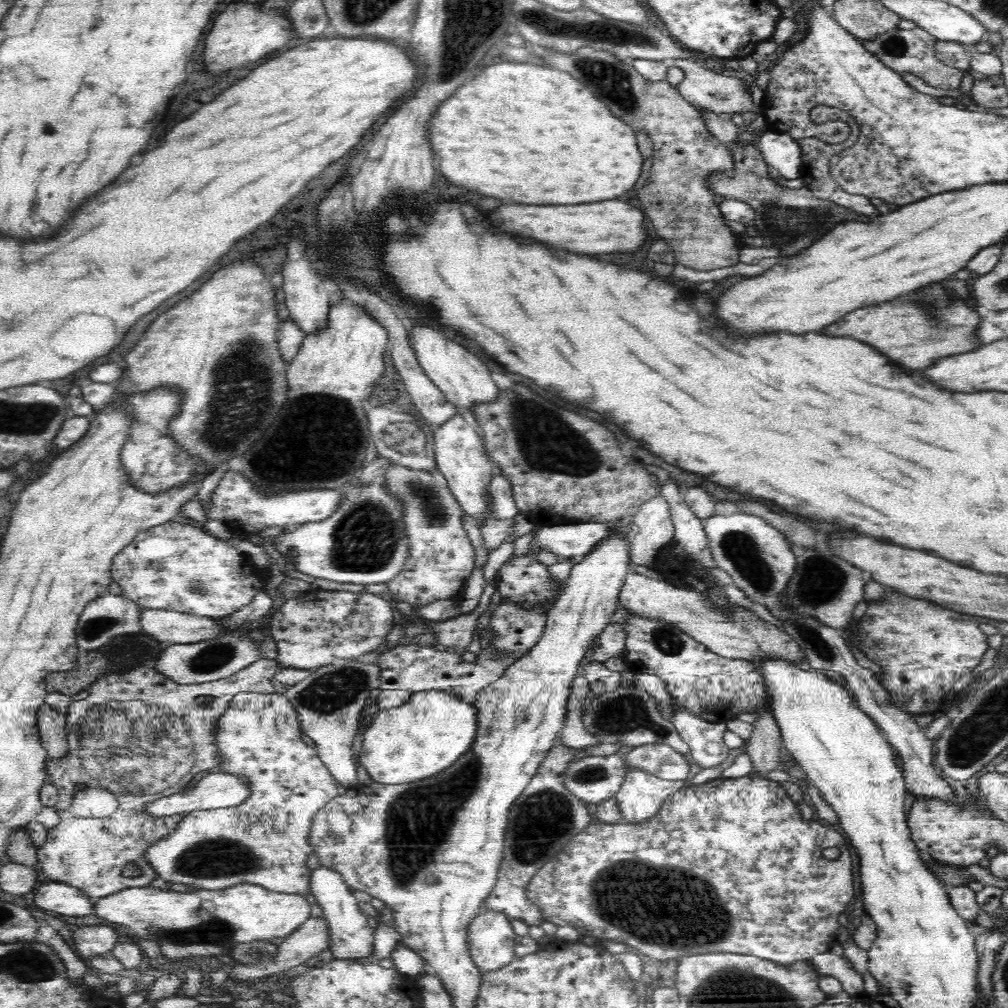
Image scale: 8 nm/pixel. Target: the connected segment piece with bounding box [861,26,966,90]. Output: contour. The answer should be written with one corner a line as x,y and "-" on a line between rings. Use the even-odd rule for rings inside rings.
917,26
910,30
893,28
884,34
875,36
873,39
861,40
861,43
868,52
871,52
880,62
895,72
916,75
936,89
959,90
966,72
948,66
935,57
936,41
937,38
934,35

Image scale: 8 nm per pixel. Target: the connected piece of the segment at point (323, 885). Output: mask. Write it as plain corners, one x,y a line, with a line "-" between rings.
319,867
311,874
311,894
321,906
323,916
328,923
331,943
330,950
334,959
338,960
360,960
368,958
374,952
373,929
368,926
366,916
360,911
358,900
352,894
351,888
344,882
343,876
335,870

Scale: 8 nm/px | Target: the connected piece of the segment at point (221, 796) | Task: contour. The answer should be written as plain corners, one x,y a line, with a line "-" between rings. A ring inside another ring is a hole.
219,771
208,773
191,790
184,790
178,794
170,794
164,798
158,798
150,804
146,804
146,815
152,817
170,816
180,813
190,813
200,810
212,810
218,808
228,808
228,806
238,806
250,796
250,781
246,777

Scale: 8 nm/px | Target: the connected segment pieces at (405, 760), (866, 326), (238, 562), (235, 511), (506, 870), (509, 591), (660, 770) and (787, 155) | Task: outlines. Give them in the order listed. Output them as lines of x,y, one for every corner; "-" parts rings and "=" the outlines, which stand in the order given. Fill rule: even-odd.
448,691
412,693
405,704
374,714
363,734
359,762
378,784
409,783
438,774
450,768
472,746
477,733
475,706
=
953,295
953,301
946,308
934,306
920,306
916,302
910,304
878,304
860,308
844,316
844,320
822,328
820,332
830,336
852,336
880,348
882,354
890,356
894,362
908,366
908,368
928,368
936,360
946,356
964,355
980,348
980,339
976,335
976,328
980,324
983,312
970,307
960,297
=
175,521
160,524
160,526
155,526
148,528
148,530
139,532
139,534
135,536
135,539
132,540
132,542
128,544
128,546
116,557
114,557
111,572
114,583
120,586
120,591
124,592
125,598
132,600
141,608
151,608
152,610
158,610
158,608
160,610
174,610
176,612
182,612
183,614
204,616
212,619
228,617
229,615
234,614
234,612
240,610
240,608
244,608
245,606
248,606
248,604
251,604
257,595
260,595
263,591
265,591
268,580
268,578
262,574
261,570
245,561
245,558
242,557
240,552
238,552
234,543
219,539
201,527
196,527
192,524
178,523
=
228,470
218,482
210,500
211,507
204,507
207,520
236,520
246,535
255,535
270,526
297,526
310,522
320,522
330,518
342,502
338,490
314,490
314,492
286,492
286,494
263,494
252,486
238,470
=
558,742
548,751
544,760
540,763
536,774
518,797
518,800
511,806
507,824
507,832
504,841
503,860
498,870
498,878
492,892
484,902
483,908
501,912
508,918
522,919
528,926
541,926
546,921
540,909
527,897
525,886
528,886
530,879
542,868
549,860
556,858
556,854
574,836
583,832
592,823
592,814
586,808
586,801
579,799
576,795
566,790
566,772
568,766
580,758
586,758
588,753
574,752
573,748
559,744
=
528,553
523,556
510,557
500,568
497,578
497,589
504,601
512,601
522,608
549,608
557,600
561,591
565,588
566,582
556,580
548,568
538,562
535,553
=
668,743
643,744
623,755
627,767
640,769
669,781
684,781
688,778
690,764
684,753
=
766,130
760,138
759,146
775,175
788,180
799,178
802,149
796,140
788,137
788,134

